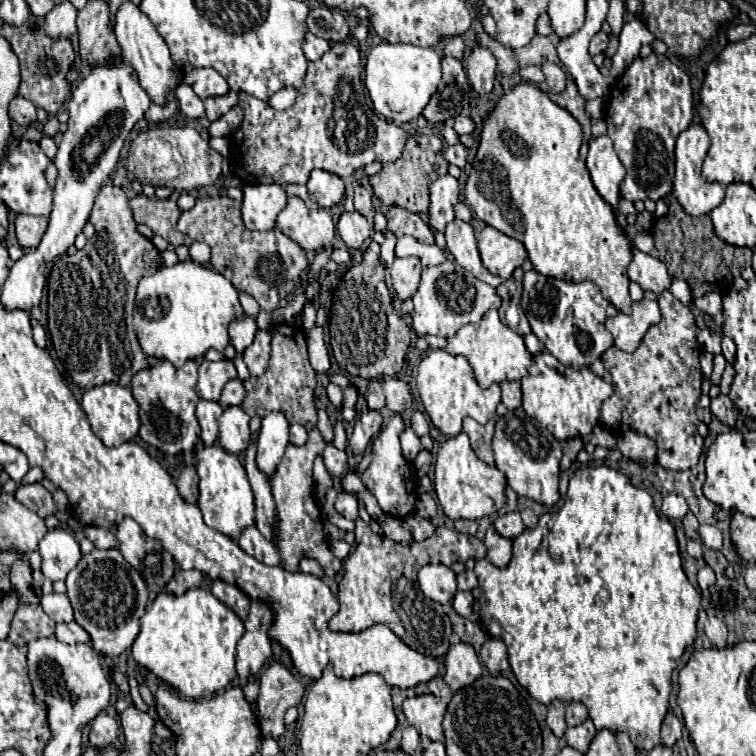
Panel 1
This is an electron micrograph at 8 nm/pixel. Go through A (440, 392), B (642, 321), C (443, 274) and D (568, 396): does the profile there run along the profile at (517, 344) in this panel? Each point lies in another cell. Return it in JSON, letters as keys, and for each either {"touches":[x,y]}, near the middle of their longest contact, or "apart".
{"A":{"touches":[472,369]},"B":"apart","C":{"touches":[472,322]},"D":{"touches":[528,369]}}

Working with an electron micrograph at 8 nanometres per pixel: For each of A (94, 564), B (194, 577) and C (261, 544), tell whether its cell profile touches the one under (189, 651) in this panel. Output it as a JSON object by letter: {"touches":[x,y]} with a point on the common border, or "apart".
{"A":{"touches":[139,624]},"B":{"touches":[181,593]},"C":"apart"}

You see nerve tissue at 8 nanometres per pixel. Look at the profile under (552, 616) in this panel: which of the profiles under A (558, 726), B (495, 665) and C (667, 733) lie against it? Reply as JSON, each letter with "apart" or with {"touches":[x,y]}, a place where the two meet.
{"A":{"touches":[557,699]},"B":{"touches":[506,647]},"C":{"touches":[661,725]}}

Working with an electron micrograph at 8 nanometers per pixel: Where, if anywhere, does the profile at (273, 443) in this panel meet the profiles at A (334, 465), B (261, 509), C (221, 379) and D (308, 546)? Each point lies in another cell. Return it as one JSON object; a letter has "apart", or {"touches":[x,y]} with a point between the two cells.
{"A":"apart","B":{"touches":[256,451]},"C":"apart","D":{"touches":[280,459]}}

